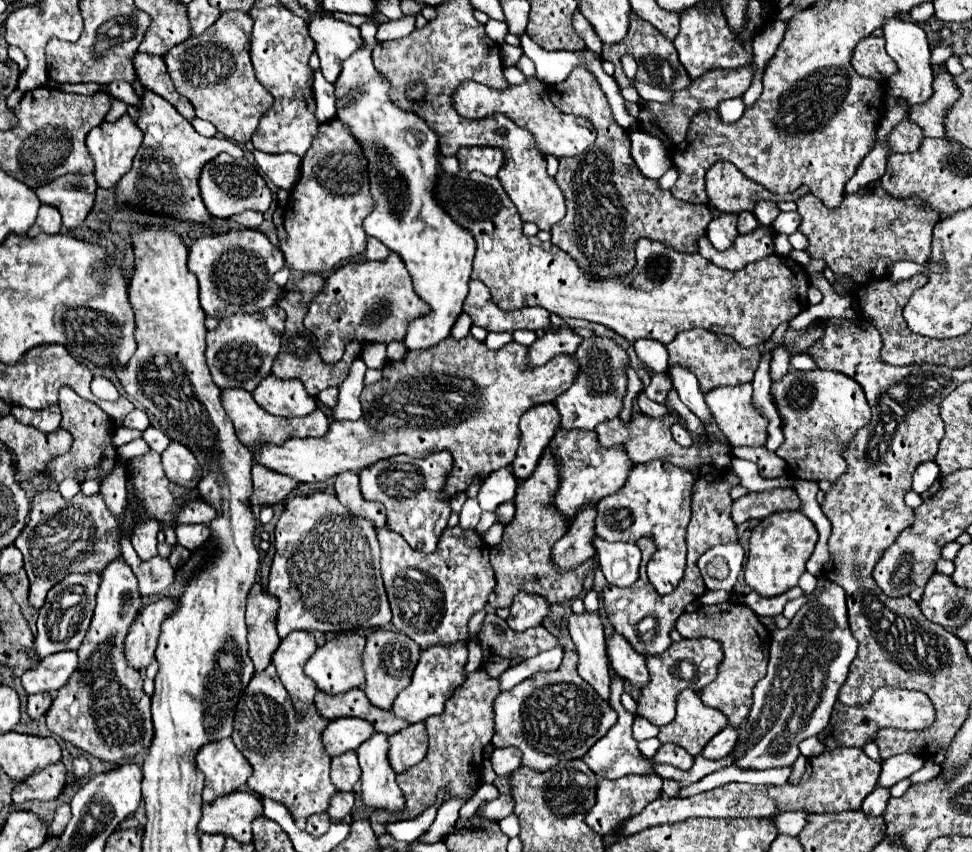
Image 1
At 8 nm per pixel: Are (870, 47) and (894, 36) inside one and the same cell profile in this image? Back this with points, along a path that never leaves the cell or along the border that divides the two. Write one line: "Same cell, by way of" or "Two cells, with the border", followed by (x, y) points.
Two cells, with the border (883, 86), (886, 84), (889, 76), (892, 76), (898, 70), (897, 63), (894, 63), (893, 58), (886, 51), (884, 37)

